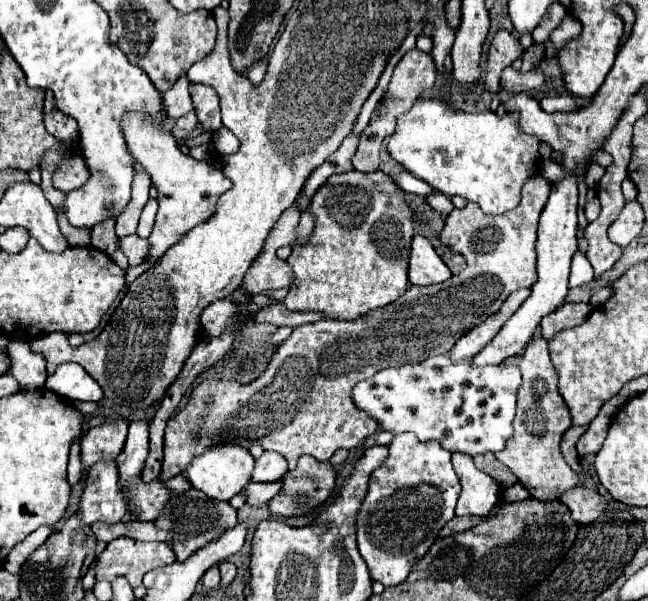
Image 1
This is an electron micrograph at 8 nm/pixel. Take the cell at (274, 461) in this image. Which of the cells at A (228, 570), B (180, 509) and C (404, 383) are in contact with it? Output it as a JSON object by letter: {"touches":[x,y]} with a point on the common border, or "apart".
{"A":"apart","B":"apart","C":"apart"}

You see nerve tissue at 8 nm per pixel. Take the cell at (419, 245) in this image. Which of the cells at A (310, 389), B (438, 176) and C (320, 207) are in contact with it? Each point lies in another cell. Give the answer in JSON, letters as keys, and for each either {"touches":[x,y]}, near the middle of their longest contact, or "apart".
{"A":{"touches":[430,284]},"B":"apart","C":{"touches":[408,258]}}

